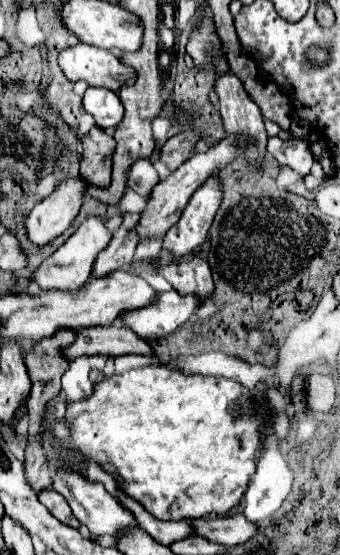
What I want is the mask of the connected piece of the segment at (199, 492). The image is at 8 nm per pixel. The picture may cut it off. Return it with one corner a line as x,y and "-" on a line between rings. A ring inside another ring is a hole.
167,366
135,368
101,380
95,384
91,398
67,406
65,420
69,420
71,444
61,444
81,450
87,460
111,464
113,472
121,476
121,488
159,520
201,518
211,512
225,514
239,504
249,478
255,474
255,452
263,442
259,428
265,420
277,414
295,416
307,410
307,392
301,388
299,378
295,382
299,388
291,388
289,394
269,388
267,394
251,398
243,384
229,378
187,374

